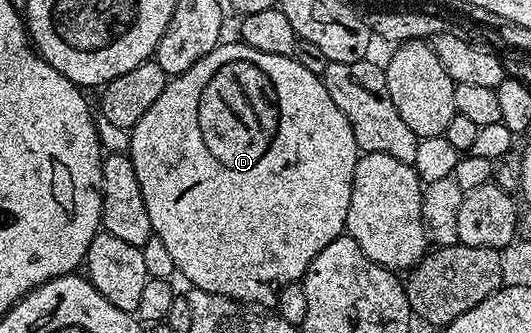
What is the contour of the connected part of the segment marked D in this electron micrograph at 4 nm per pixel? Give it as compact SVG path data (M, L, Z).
M221 42L209 50L205 58L193 62L189 70L168 79L165 90L161 90L161 98L157 98L157 102L145 110L141 122L130 129L129 155L137 174L137 186L141 186L141 198L145 198L145 210L149 210L151 231L168 248L176 273L180 277L183 275L191 288L228 296L248 306L271 306L285 286L302 281L309 270L309 262L313 262L313 258L317 258L317 254L321 254L329 242L344 235L351 201L351 183L361 153L345 114L337 110L337 102L329 98L329 90L325 90L320 77L305 70L305 66L292 57L261 54L261 50L253 50L253 46L242 42L227 43Z

